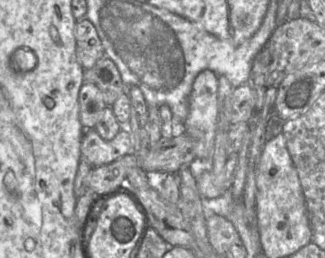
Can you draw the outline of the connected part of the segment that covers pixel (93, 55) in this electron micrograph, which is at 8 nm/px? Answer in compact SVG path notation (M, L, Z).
M80 19L75 24L76 56L81 67L93 67L104 57L104 49L94 25L88 19Z

